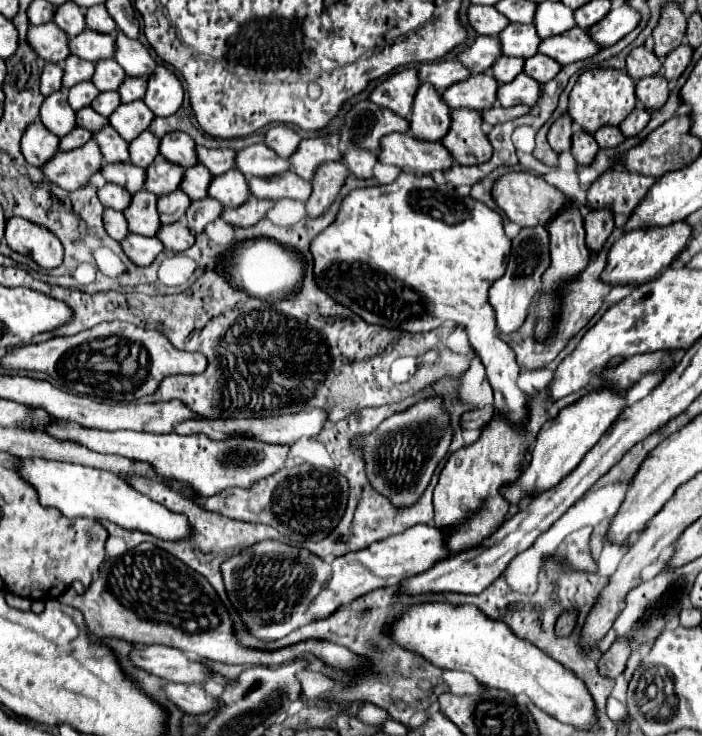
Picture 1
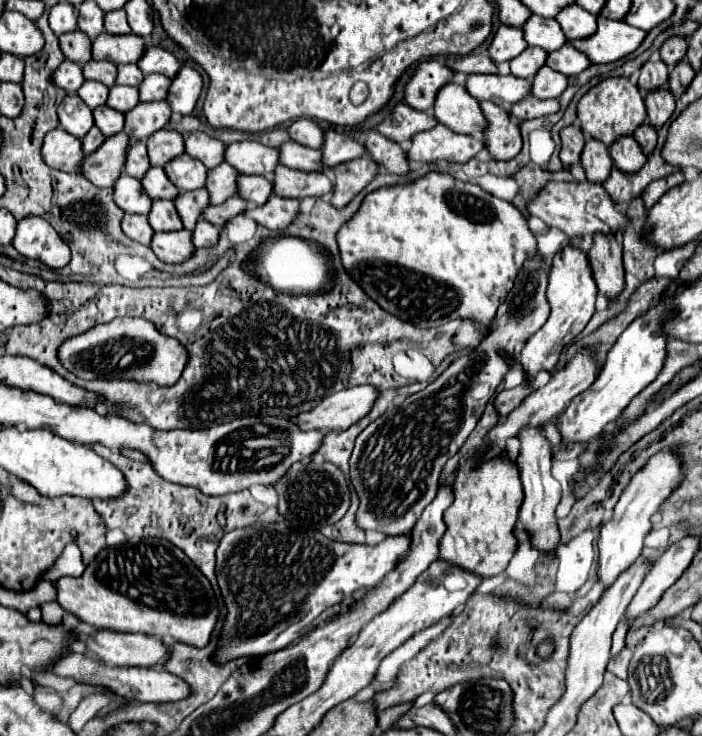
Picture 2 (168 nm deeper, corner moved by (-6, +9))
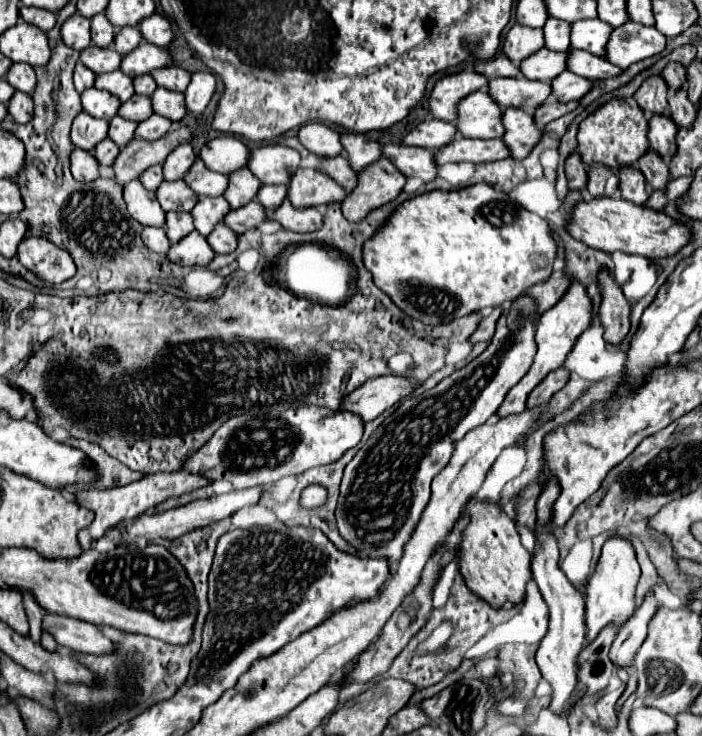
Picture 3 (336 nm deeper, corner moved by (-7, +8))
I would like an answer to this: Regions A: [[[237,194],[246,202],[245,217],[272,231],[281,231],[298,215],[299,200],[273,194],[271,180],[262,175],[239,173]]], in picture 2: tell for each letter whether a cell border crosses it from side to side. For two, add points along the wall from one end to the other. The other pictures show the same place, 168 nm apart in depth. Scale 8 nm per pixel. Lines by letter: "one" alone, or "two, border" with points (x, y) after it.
A: two, border (272, 194), (256, 207), (246, 208)

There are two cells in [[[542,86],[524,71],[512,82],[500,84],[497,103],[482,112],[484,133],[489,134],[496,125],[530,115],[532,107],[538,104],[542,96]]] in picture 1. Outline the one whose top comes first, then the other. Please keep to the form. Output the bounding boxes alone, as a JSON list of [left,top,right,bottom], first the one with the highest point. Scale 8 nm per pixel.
[[497,71,542,107],[482,103,532,134]]

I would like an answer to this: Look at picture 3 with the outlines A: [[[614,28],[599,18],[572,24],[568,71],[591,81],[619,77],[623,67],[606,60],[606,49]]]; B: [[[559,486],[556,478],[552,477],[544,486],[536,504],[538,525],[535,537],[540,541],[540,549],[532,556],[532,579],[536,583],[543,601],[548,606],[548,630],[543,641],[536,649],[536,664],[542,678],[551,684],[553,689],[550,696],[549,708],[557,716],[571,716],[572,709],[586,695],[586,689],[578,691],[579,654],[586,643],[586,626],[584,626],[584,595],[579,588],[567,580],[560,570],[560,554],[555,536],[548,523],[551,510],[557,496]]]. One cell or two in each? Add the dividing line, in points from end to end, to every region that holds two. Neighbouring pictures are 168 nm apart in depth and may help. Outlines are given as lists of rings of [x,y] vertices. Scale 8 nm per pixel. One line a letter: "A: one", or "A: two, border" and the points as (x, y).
A: two, border (572, 49), (584, 49), (595, 56), (605, 57)
B: one

